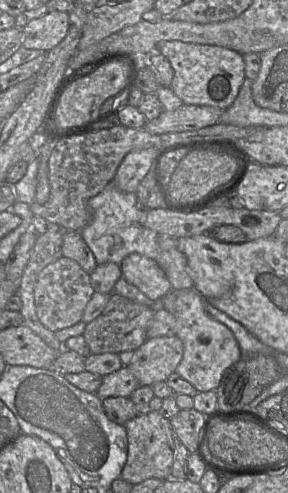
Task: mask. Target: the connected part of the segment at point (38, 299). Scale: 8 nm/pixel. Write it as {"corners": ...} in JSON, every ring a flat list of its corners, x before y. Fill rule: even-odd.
{"corners":[[61,256,48,264,37,277,34,288,37,317,52,332,73,326,82,320,85,307,94,292,90,275,74,260]]}

